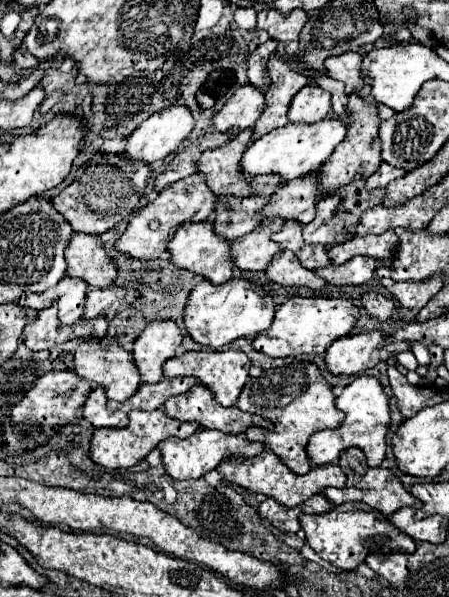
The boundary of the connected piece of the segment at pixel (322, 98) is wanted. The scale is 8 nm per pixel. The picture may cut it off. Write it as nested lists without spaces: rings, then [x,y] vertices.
[[[317,83],[305,85],[291,101],[289,107],[289,121],[303,123],[303,121],[321,121],[331,111],[331,93],[321,89]]]

